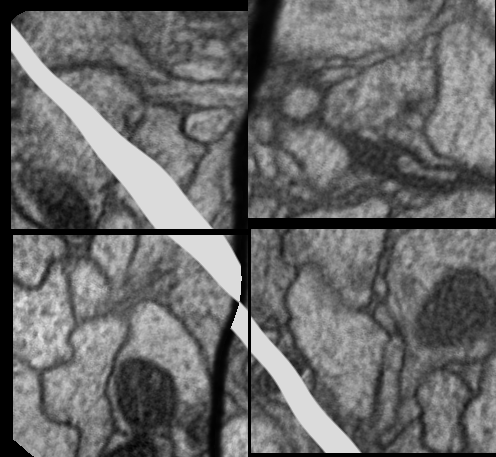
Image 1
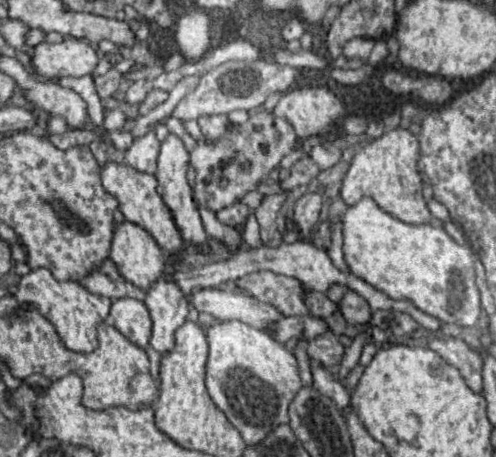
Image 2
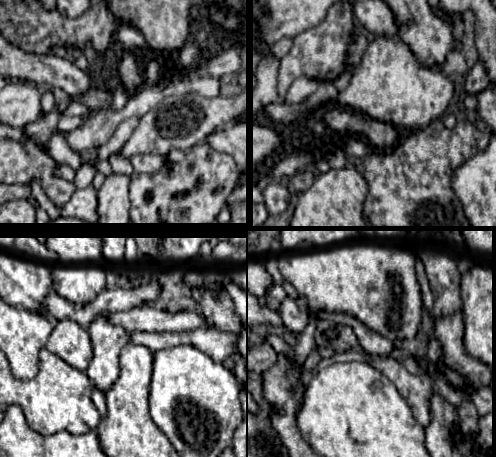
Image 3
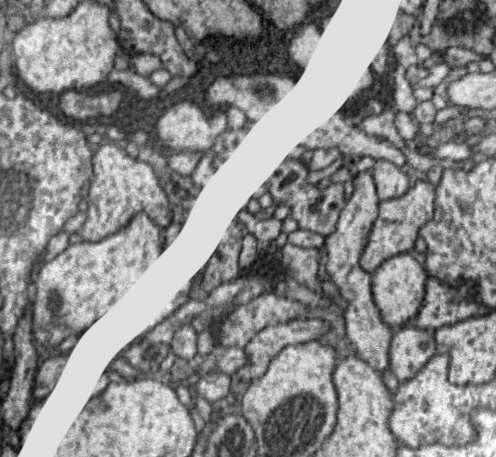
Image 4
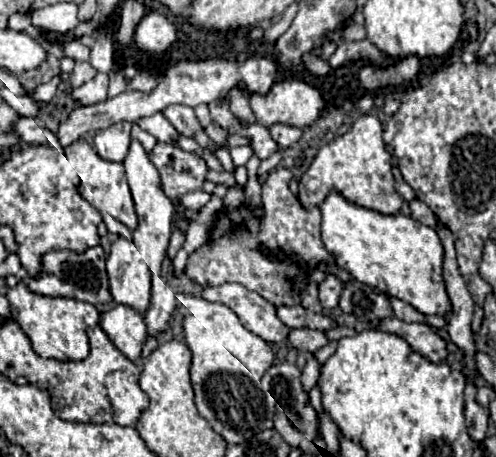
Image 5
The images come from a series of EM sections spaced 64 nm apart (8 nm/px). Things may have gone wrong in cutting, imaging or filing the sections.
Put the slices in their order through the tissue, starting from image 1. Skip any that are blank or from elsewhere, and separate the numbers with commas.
1, 5, 4, 2, 3

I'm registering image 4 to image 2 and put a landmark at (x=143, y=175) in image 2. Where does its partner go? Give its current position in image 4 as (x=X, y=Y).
(x=389, y=200)

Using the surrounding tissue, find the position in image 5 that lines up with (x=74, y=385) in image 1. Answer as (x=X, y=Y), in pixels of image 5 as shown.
(x=167, y=424)

